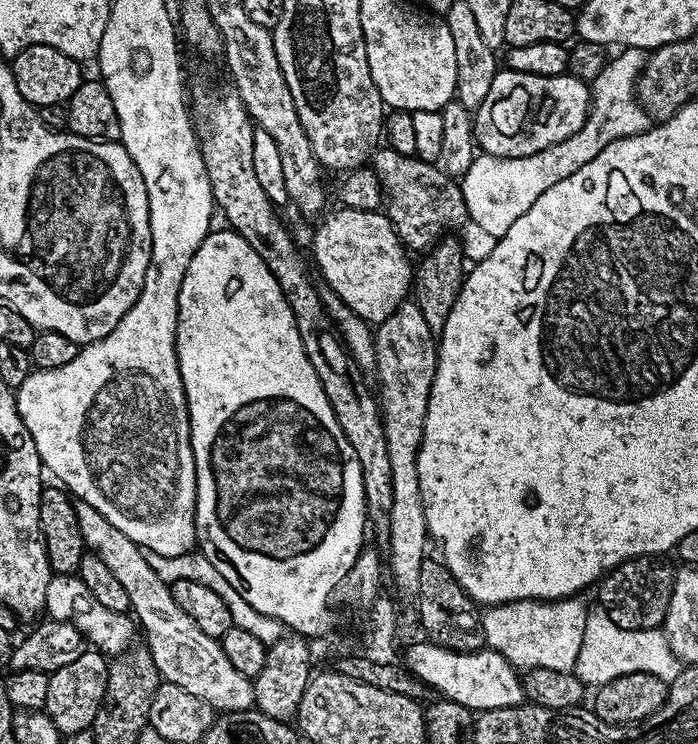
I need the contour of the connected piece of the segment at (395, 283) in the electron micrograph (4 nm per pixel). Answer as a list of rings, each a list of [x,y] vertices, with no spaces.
[[[343,206],[337,209],[337,212],[329,211],[316,228],[316,237],[312,240],[316,264],[328,283],[325,285],[336,292],[354,314],[373,326],[383,325],[391,321],[388,319],[407,296],[409,299],[414,284],[414,264],[408,261],[404,241],[383,211],[363,212]]]

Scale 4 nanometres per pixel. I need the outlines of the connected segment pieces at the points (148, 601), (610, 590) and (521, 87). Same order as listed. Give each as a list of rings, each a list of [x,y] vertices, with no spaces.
[[[83,502],[77,503],[76,513],[78,514],[78,526],[82,526],[82,538],[87,551],[102,558],[102,562],[106,562],[106,566],[114,573],[114,578],[118,578],[118,582],[122,582],[122,586],[130,598],[131,615],[135,617],[143,631],[144,628],[148,631],[146,647],[154,658],[154,666],[158,666],[161,677],[169,684],[182,686],[182,690],[190,690],[190,694],[202,698],[202,702],[206,702],[214,710],[251,709],[256,702],[252,680],[242,675],[230,663],[230,658],[226,658],[219,640],[210,638],[210,634],[205,634],[203,630],[198,630],[194,618],[190,618],[190,614],[185,614],[178,607],[178,602],[174,602],[172,597],[170,585],[162,578],[158,578],[158,574],[154,574],[154,569],[147,564],[144,549],[130,538],[126,538],[126,534],[122,534],[122,530],[118,530],[118,526],[110,526],[110,522],[106,522],[106,518],[102,518],[102,514],[98,514],[98,510],[94,510],[94,506]]]
[[[638,556],[634,560],[626,560],[612,569],[607,576],[599,581],[599,603],[609,612],[611,621],[624,630],[642,630],[643,628],[659,629],[666,618],[666,610],[670,606],[670,594],[672,593],[672,577],[674,568],[667,564],[667,559],[656,556]]]
[[[497,71],[488,95],[474,111],[479,151],[506,159],[522,158],[546,150],[582,128],[588,116],[589,103],[589,85],[578,77]]]

